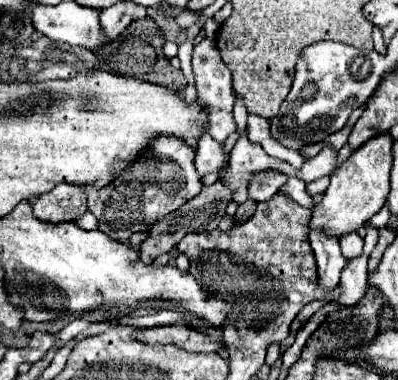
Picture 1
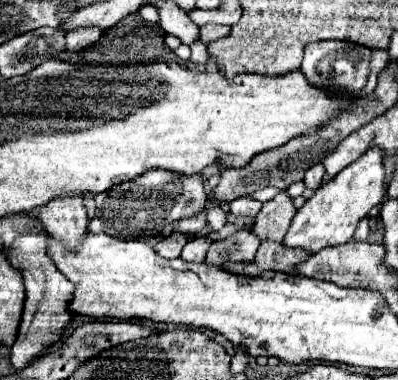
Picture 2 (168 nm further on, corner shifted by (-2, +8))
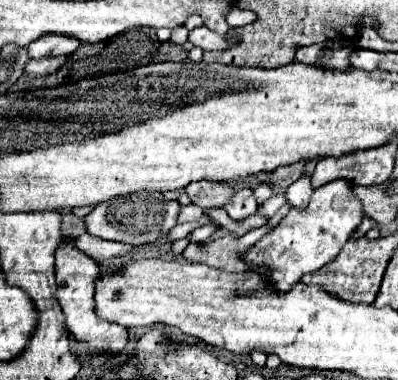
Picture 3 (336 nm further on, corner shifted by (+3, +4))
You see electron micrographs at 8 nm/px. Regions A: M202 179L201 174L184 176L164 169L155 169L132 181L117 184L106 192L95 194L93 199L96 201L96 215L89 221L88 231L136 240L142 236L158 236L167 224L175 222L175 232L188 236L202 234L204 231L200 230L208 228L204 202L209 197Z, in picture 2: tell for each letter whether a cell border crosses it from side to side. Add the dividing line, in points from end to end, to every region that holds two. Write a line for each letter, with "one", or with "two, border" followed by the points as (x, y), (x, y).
A: two, border (204, 208), (200, 213), (192, 217), (180, 219), (176, 223)

